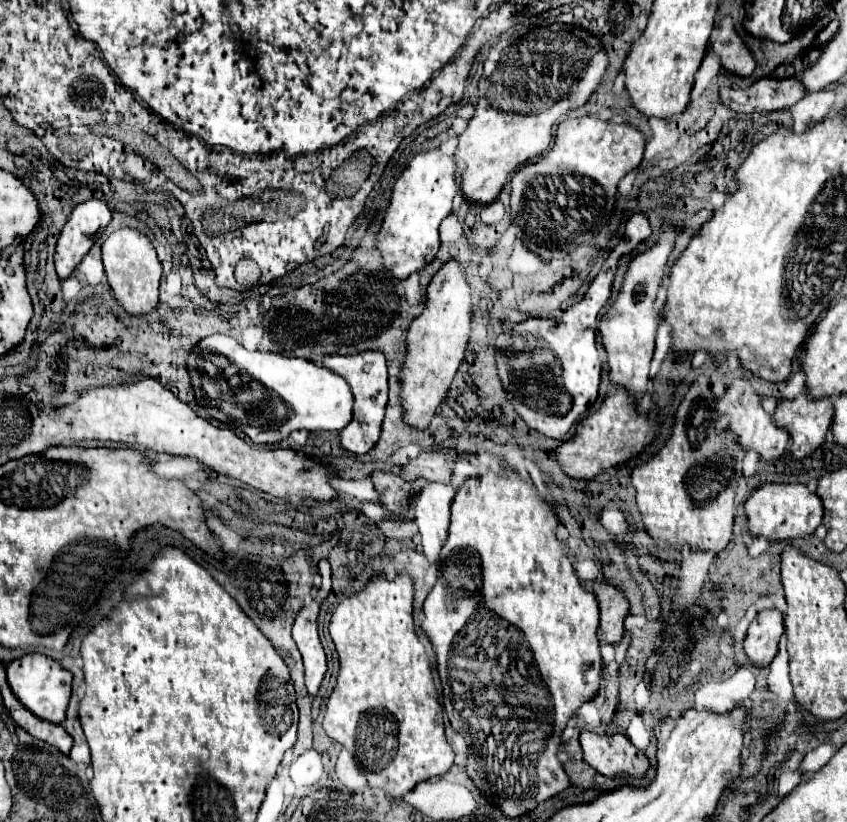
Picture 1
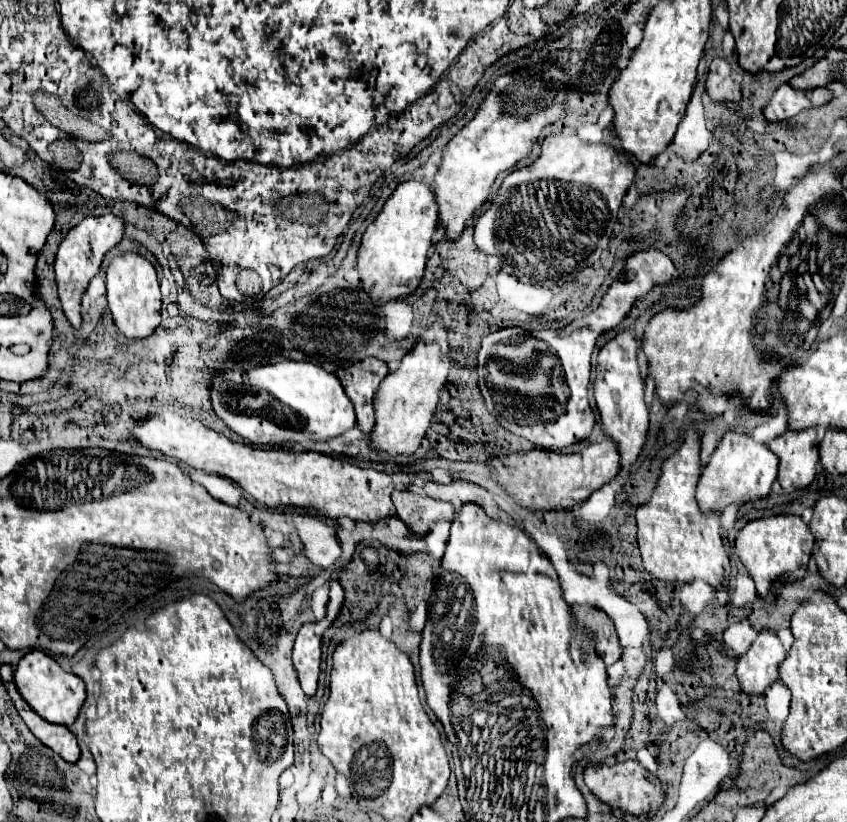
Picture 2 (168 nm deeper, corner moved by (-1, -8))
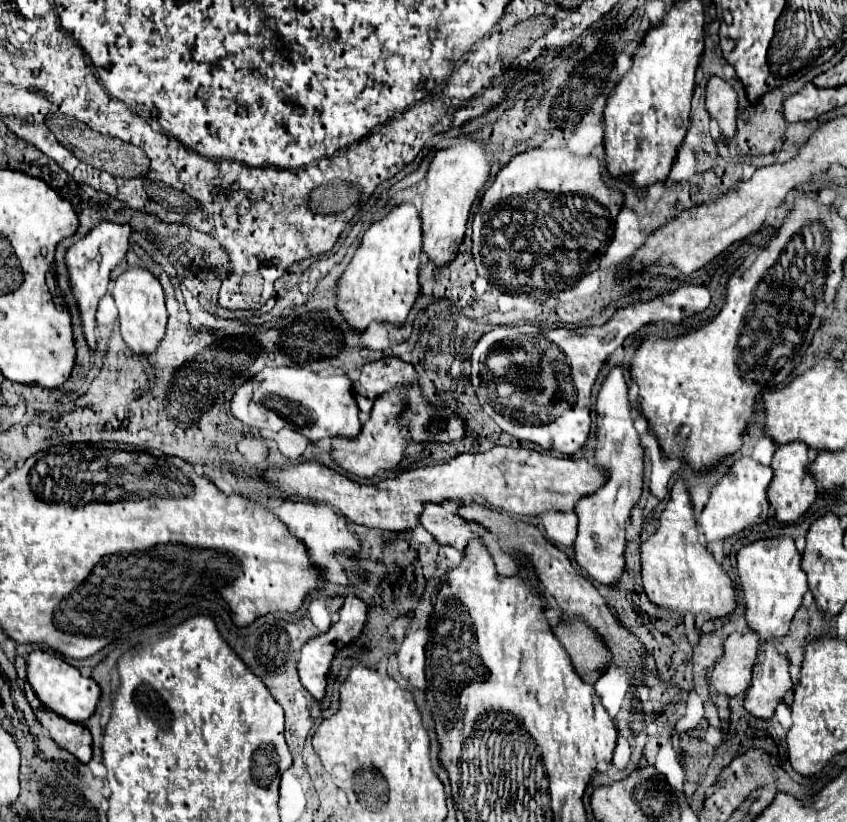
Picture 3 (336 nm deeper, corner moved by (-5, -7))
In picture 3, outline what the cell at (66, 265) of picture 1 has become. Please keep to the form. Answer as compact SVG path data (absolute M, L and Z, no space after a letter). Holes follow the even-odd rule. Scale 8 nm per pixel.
M99 224L97 228L93 228L85 238L81 238L73 248L67 250L65 262L69 268L69 278L71 278L71 288L73 294L79 302L81 308L81 318L83 318L83 330L85 330L85 338L91 346L91 350L95 350L95 312L97 312L97 304L99 300L107 294L107 286L111 280L111 272L119 266L119 262L125 258L127 254L127 244L129 244L129 234L131 228L127 224Z

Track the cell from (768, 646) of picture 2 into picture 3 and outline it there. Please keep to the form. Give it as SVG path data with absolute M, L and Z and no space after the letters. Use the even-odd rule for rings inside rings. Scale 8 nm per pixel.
M771 642L761 644L753 680L745 694L745 710L759 720L769 720L789 690L791 678L787 658L781 656Z

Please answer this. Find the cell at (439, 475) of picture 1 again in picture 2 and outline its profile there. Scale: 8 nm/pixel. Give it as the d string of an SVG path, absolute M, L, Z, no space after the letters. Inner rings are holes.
M453 479L449 483L425 483L423 485L423 491L429 495L429 497L435 497L435 499L441 499L441 501L449 501L455 509L459 509L461 503L465 501L473 501L477 505L483 505L483 509L487 511L489 517L495 517L495 519L501 519L501 521L507 521L507 523L515 523L503 509L499 509L499 505L491 499L491 495L475 485L475 483L469 483L469 481L463 481L463 479Z

